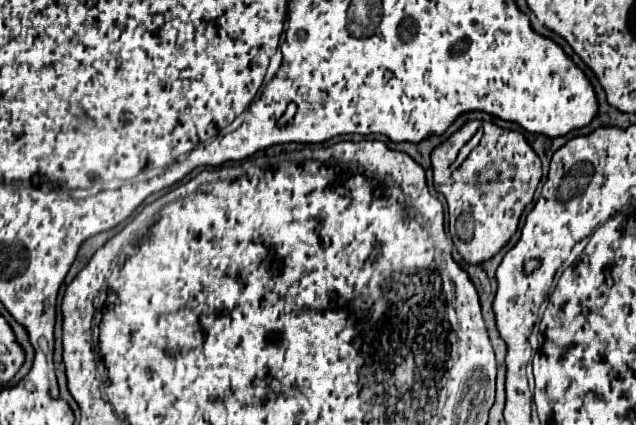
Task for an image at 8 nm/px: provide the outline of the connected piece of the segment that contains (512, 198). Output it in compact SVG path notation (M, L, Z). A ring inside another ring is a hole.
M476 120L437 146L431 154L431 163L434 188L447 201L449 234L454 246L472 264L492 258L512 238L524 208L534 198L534 190L542 178L540 159L520 132L500 128L494 122L482 122L480 128ZM469 211L474 214L476 228L472 240L464 242L458 238L455 224L461 213Z

